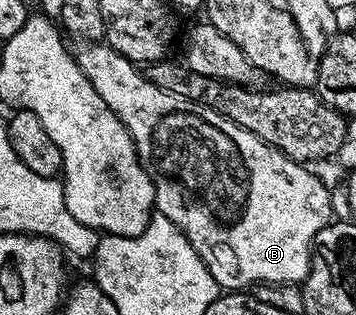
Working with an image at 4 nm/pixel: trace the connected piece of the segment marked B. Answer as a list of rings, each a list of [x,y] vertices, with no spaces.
[[[105,41],[83,43],[80,48],[80,51],[74,52],[74,57],[81,73],[85,73],[85,77],[89,77],[93,89],[97,89],[97,93],[101,93],[101,99],[105,101],[105,105],[109,105],[115,116],[127,126],[127,132],[133,137],[139,158],[150,170],[151,180],[155,182],[155,207],[158,214],[167,217],[192,243],[193,249],[200,255],[201,261],[208,267],[209,273],[216,279],[220,288],[231,293],[239,293],[244,289],[254,288],[257,283],[302,284],[303,280],[307,278],[307,274],[311,272],[311,257],[317,233],[333,219],[331,195],[327,192],[326,185],[311,172],[311,169],[302,163],[296,163],[287,155],[282,155],[278,149],[270,147],[268,143],[261,141],[253,133],[246,131],[244,127],[239,127],[233,121],[229,121],[221,113],[200,103],[194,103],[192,99],[174,95],[165,89],[157,89],[157,85],[150,83],[146,74],[136,64],[129,62],[124,55],[117,53],[117,49],[113,49]]]

